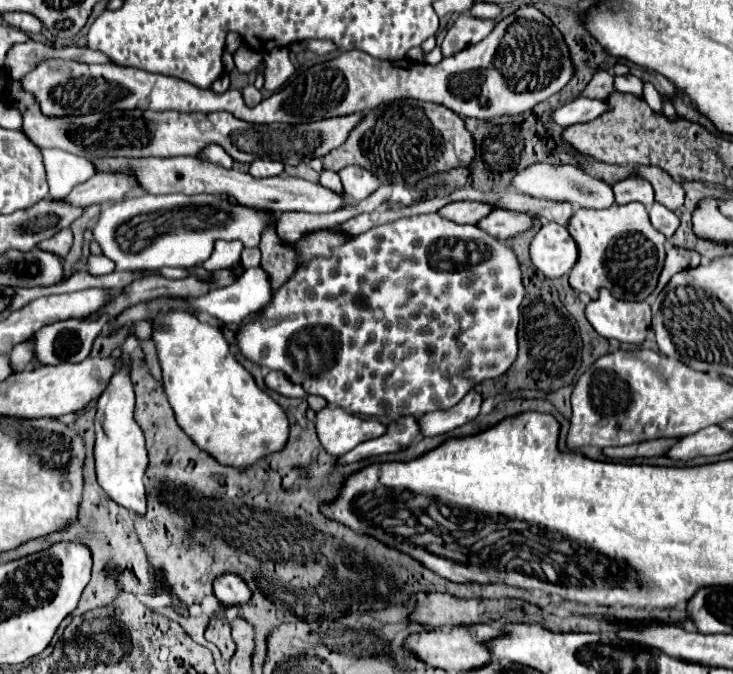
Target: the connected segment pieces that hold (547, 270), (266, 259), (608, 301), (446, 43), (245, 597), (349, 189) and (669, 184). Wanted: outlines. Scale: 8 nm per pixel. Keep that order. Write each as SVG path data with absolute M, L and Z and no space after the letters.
M544 223L530 243L530 261L548 277L566 275L576 263L578 249L568 229L558 223Z
M266 227L262 231L262 241L260 241L260 251L262 251L262 267L270 275L270 285L274 291L278 291L288 277L292 277L292 253L288 253L288 243L280 241L276 235L274 227Z
M600 289L598 297L586 305L586 319L598 335L606 339L618 339L620 343L642 343L650 327L650 305L646 301L622 301L608 289Z
M462 13L456 19L456 23L448 29L448 33L442 41L444 57L448 57L450 53L456 53L460 49L466 49L468 45L482 41L494 27L496 27L494 19L478 19L468 13Z
M222 573L214 579L214 595L224 605L244 605L250 601L252 591L240 575Z
M344 167L338 171L344 193L354 199L354 201L362 201L366 199L380 183L376 181L376 177L372 177L372 173L368 173L366 169L360 167Z
M636 165L634 169L636 169L636 175L650 181L658 203L668 207L670 211L676 211L678 207L684 205L682 183L676 183L666 171L662 171L660 167L652 167L652 165Z

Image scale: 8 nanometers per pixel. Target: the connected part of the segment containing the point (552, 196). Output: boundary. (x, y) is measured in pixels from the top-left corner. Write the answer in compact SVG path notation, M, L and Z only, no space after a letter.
M548 163L530 165L528 169L520 171L512 179L512 187L530 197L550 199L550 201L568 201L568 203L576 201L580 207L592 207L592 209L604 209L614 203L614 193L610 185L606 185L600 179L588 177L588 175L582 175L574 181L574 167L570 165L548 165Z

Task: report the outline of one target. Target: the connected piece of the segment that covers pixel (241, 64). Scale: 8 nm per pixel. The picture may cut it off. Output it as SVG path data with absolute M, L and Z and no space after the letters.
M242 43L240 49L234 53L234 63L236 63L238 71L242 71L242 73L256 69L260 65L260 61L262 61L262 55L258 51L250 49L246 43Z

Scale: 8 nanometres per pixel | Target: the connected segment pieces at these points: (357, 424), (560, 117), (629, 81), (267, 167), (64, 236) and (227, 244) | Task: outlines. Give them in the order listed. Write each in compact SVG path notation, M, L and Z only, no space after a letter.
M324 407L316 413L316 433L330 455L344 455L358 443L380 437L384 425L376 419L362 419L340 407Z
M574 99L570 103L560 105L558 109L554 109L550 113L550 119L562 127L574 125L574 123L586 123L596 119L600 113L604 113L606 109L606 101L598 101L598 99Z
M614 75L614 87L618 91L624 91L624 93L636 93L638 97L642 97L642 81L634 75Z
M256 159L250 163L250 175L252 177L274 177L274 175L282 175L282 173L284 173L284 165L280 161Z
M62 229L54 237L42 241L38 247L40 249L48 249L50 253L60 253L60 257L66 257L70 247L72 247L72 231L70 229Z
M216 241L212 255L202 263L202 267L208 271L234 267L240 263L242 249L244 249L244 245L240 245L240 241Z

